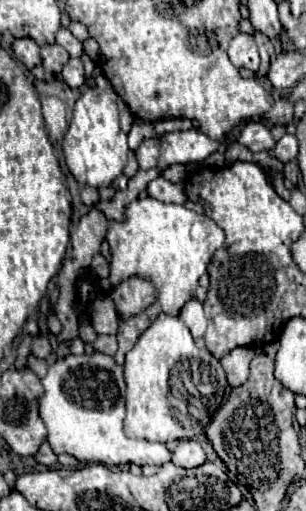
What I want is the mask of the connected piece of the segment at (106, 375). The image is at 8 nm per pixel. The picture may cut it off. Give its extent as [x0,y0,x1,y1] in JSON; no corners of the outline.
[38,352,170,466]

